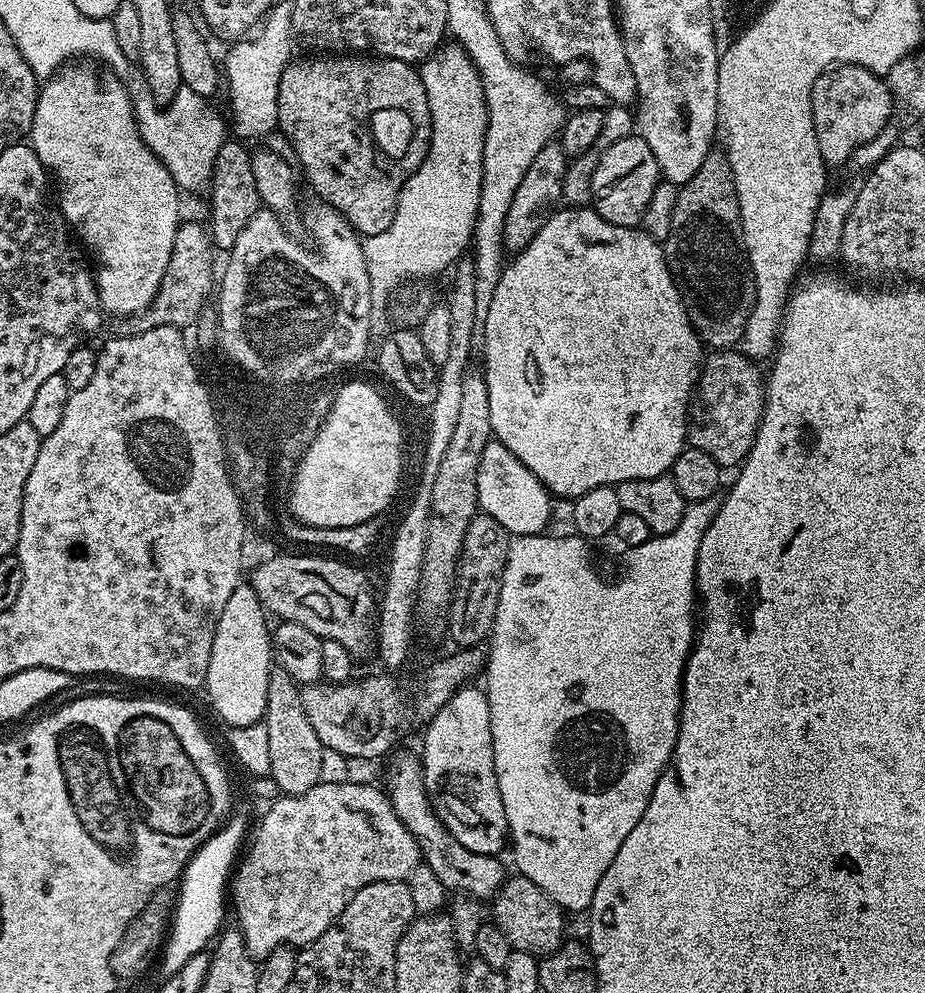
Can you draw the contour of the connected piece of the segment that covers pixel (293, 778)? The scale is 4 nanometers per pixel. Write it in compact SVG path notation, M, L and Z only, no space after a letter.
M273 667L270 686L266 690L266 710L262 723L266 726L270 750L270 775L278 782L281 793L286 796L306 794L316 784L321 783L324 772L326 750L306 718L306 709L300 697L301 685L290 678L284 668Z

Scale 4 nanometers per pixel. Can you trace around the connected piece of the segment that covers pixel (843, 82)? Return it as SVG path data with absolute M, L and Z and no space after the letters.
M841 62L821 74L818 82L814 82L814 90L812 91L810 128L814 133L814 139L822 150L825 165L840 164L843 160L845 162L851 161L853 152L861 144L875 138L880 133L880 129L889 127L888 115L891 112L894 112L892 93L889 92L887 83L877 73L866 70L857 64Z

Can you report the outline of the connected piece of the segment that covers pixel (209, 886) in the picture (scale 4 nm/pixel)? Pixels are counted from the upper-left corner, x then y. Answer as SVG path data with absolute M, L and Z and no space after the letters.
M246 796L238 799L235 797L231 801L230 813L225 822L199 847L181 873L177 903L168 939L162 950L161 962L164 956L162 964L167 975L180 970L194 954L205 951L223 927L224 900L226 904L228 885L239 857L242 838L248 830L252 810L250 803L251 799Z

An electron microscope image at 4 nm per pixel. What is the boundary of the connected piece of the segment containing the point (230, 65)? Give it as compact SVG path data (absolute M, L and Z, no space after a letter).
M277 2L268 10L255 35L237 39L233 44L236 45L225 54L224 60L222 56L222 76L226 81L226 92L228 88L228 104L232 107L230 124L236 127L235 135L241 141L253 142L259 136L275 133L280 122L278 82L282 82L282 74L294 56L291 3Z

